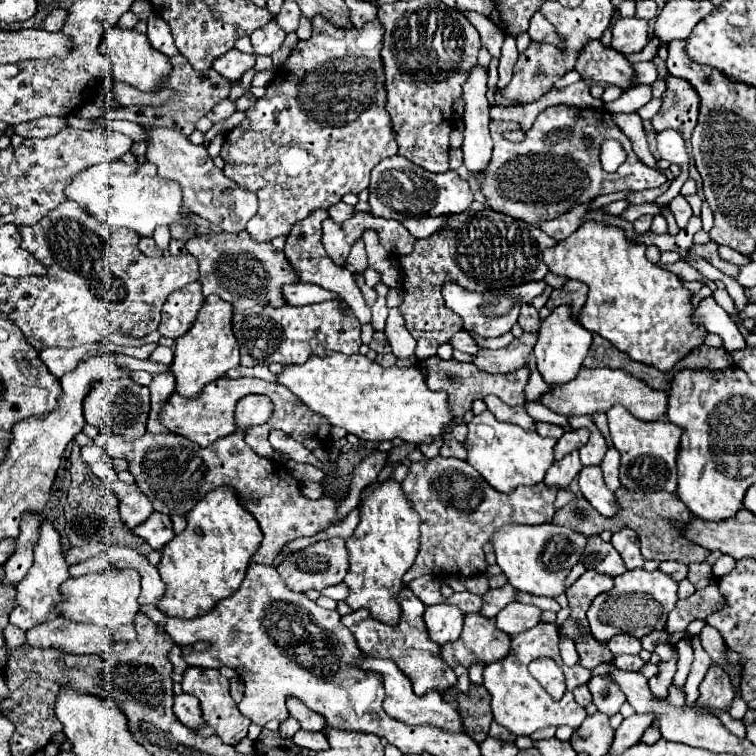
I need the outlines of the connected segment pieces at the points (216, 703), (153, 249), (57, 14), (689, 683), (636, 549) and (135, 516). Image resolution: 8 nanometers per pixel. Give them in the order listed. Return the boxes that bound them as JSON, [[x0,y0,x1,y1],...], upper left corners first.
[[182,667,250,745],[138,237,162,257],[40,9,68,31],[684,635,712,708],[610,529,644,569],[112,481,154,529]]

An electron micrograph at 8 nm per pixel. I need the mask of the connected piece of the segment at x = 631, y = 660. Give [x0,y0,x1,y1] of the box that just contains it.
[614,655,644,671]

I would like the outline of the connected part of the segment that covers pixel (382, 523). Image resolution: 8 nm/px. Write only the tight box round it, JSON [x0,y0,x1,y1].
[344,479,420,623]

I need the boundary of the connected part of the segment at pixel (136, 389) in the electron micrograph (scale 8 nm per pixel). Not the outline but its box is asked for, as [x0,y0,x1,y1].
[84,375,150,441]

